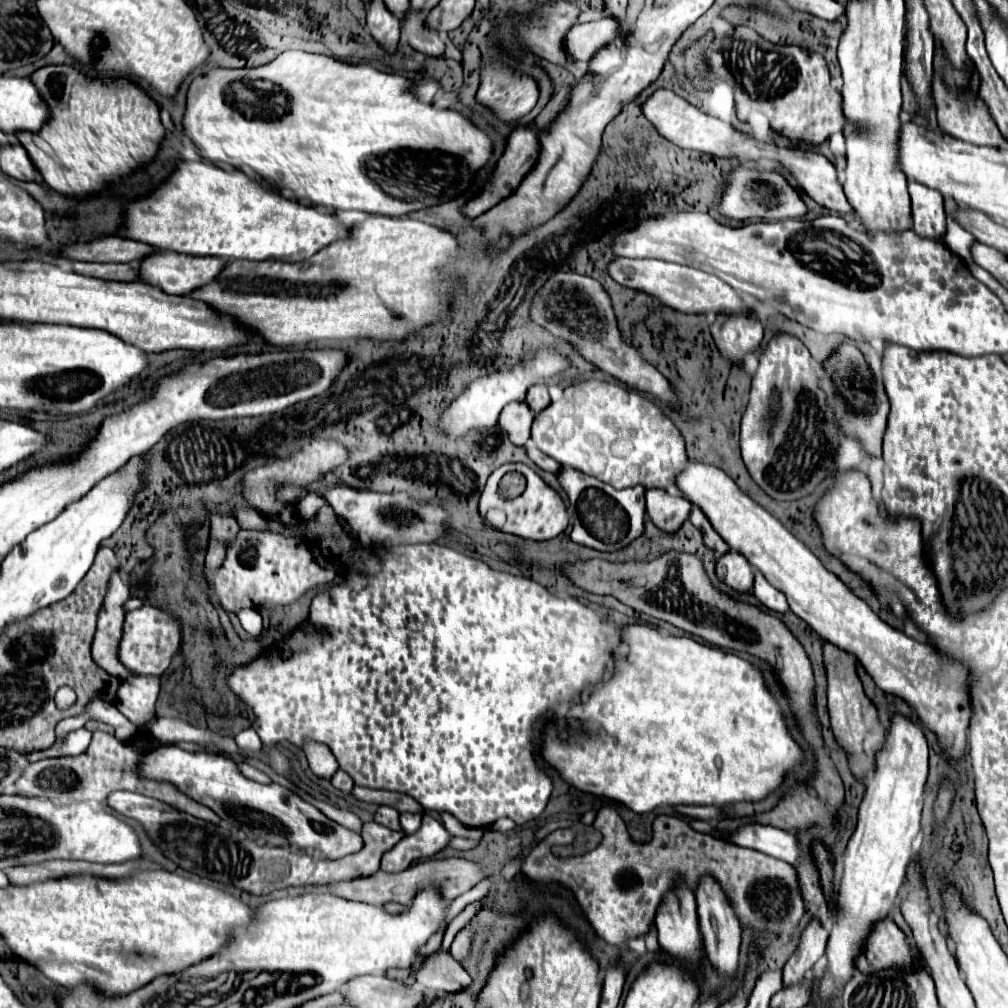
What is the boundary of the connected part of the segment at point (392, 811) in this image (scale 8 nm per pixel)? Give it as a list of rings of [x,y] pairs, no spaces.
[[[381,805],[375,813],[375,821],[377,823],[383,823],[385,827],[393,829],[393,831],[403,831],[401,825],[399,825],[399,811],[395,807],[389,807],[389,805]]]

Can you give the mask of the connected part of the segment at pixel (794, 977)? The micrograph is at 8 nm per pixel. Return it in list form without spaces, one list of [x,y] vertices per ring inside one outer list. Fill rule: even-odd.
[[[811,919],[809,925],[801,931],[797,949],[793,951],[793,955],[787,959],[787,963],[783,967],[783,983],[785,985],[793,985],[805,977],[805,973],[825,953],[827,937],[829,937],[827,929],[817,919]]]

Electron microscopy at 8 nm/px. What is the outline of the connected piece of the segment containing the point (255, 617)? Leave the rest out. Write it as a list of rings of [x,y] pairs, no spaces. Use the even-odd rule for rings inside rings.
[[[241,609],[237,611],[237,619],[241,623],[241,627],[251,635],[251,637],[257,637],[263,629],[261,625],[261,615],[257,611],[249,611],[249,609]]]

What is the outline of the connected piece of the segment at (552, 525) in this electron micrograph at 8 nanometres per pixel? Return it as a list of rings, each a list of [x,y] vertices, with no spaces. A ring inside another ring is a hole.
[[[507,463],[503,467],[499,467],[497,471],[491,473],[489,481],[487,481],[487,487],[481,495],[481,501],[479,501],[479,511],[481,511],[481,517],[487,515],[489,509],[499,509],[507,515],[501,531],[505,533],[513,533],[513,535],[519,535],[519,537],[525,537],[525,539],[533,539],[533,541],[547,541],[547,539],[553,539],[557,537],[561,531],[565,531],[565,527],[569,525],[569,515],[567,515],[567,509],[565,509],[565,503],[563,499],[559,497],[559,493],[555,489],[551,489],[533,469],[529,469],[527,465],[523,463]],[[507,471],[519,471],[527,477],[527,489],[523,495],[519,495],[517,499],[503,499],[499,495],[499,479],[507,473]]]

